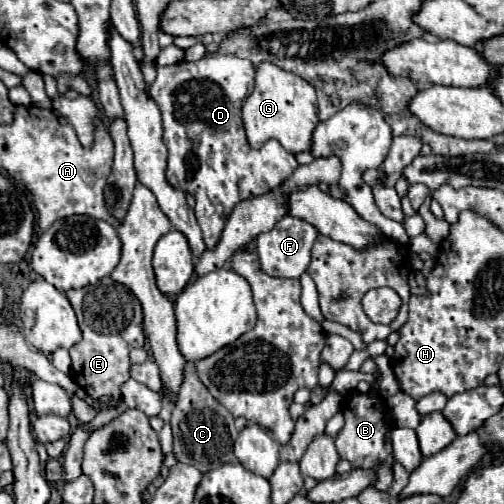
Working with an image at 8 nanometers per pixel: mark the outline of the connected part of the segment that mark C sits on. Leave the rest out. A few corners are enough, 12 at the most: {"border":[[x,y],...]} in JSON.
{"border":[[183,369],[171,413],[177,461],[201,473],[235,461],[235,419]]}

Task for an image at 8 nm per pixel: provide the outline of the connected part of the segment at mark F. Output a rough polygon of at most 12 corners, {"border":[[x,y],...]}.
{"border":[[293,215],[257,237],[263,271],[301,277],[319,233]]}

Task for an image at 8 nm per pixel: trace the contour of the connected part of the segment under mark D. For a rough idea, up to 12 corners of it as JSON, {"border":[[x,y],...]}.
{"border":[[239,57],[157,69],[169,183],[197,201],[209,249],[237,203],[295,155],[251,149]]}

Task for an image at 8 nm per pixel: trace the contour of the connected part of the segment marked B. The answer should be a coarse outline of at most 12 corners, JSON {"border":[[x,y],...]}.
{"border":[[351,391],[335,439],[353,469],[393,467],[383,395]]}

